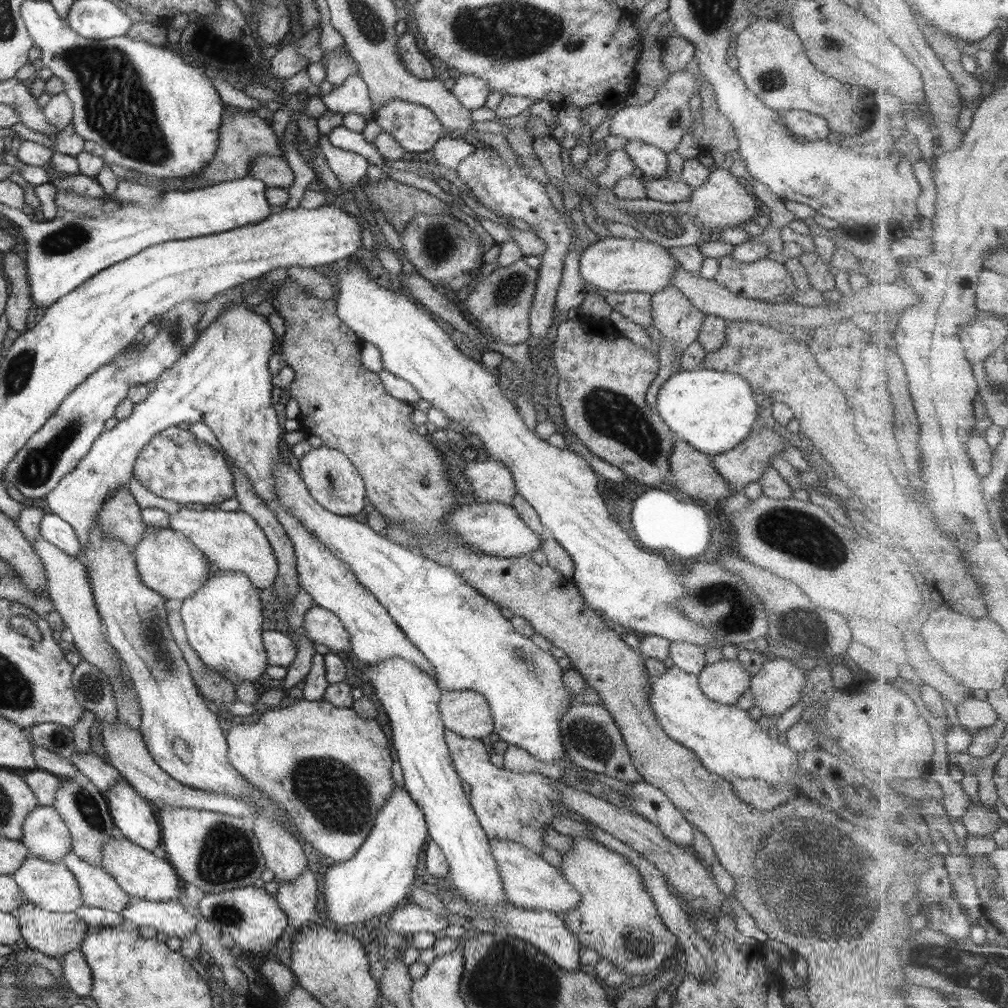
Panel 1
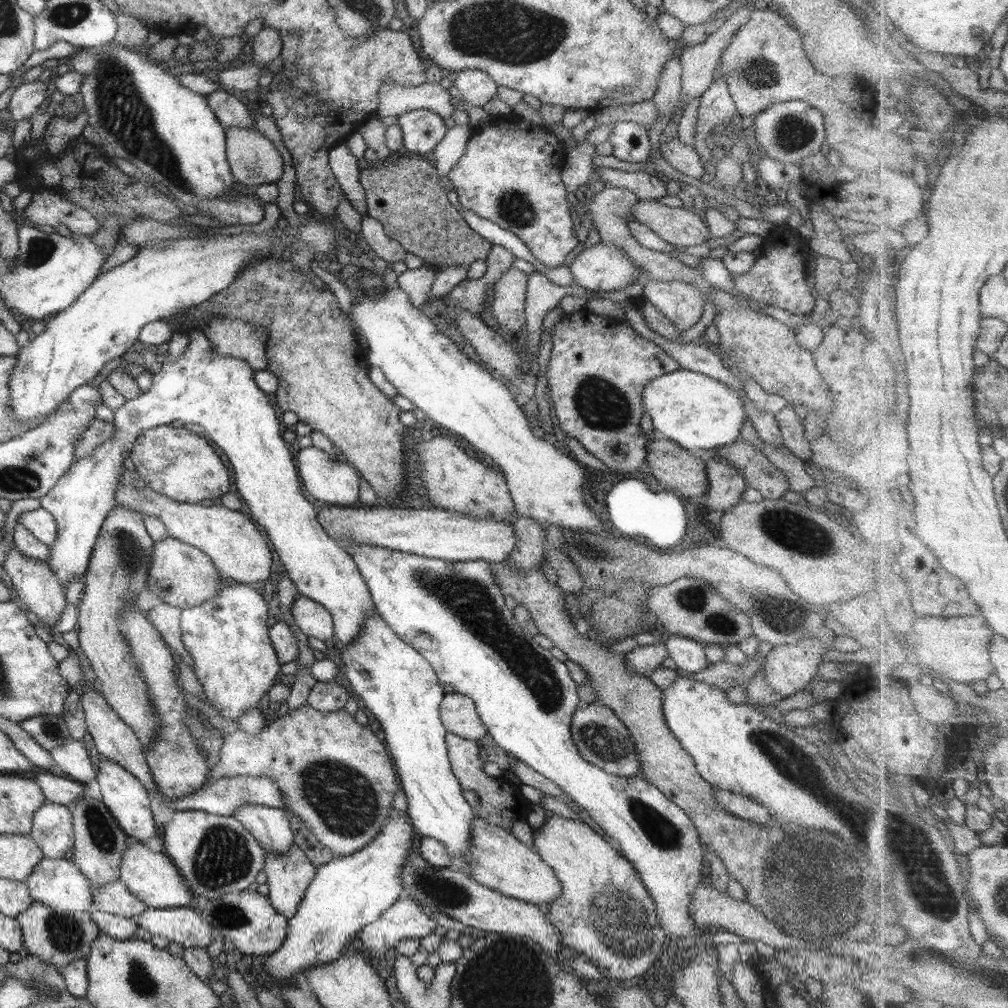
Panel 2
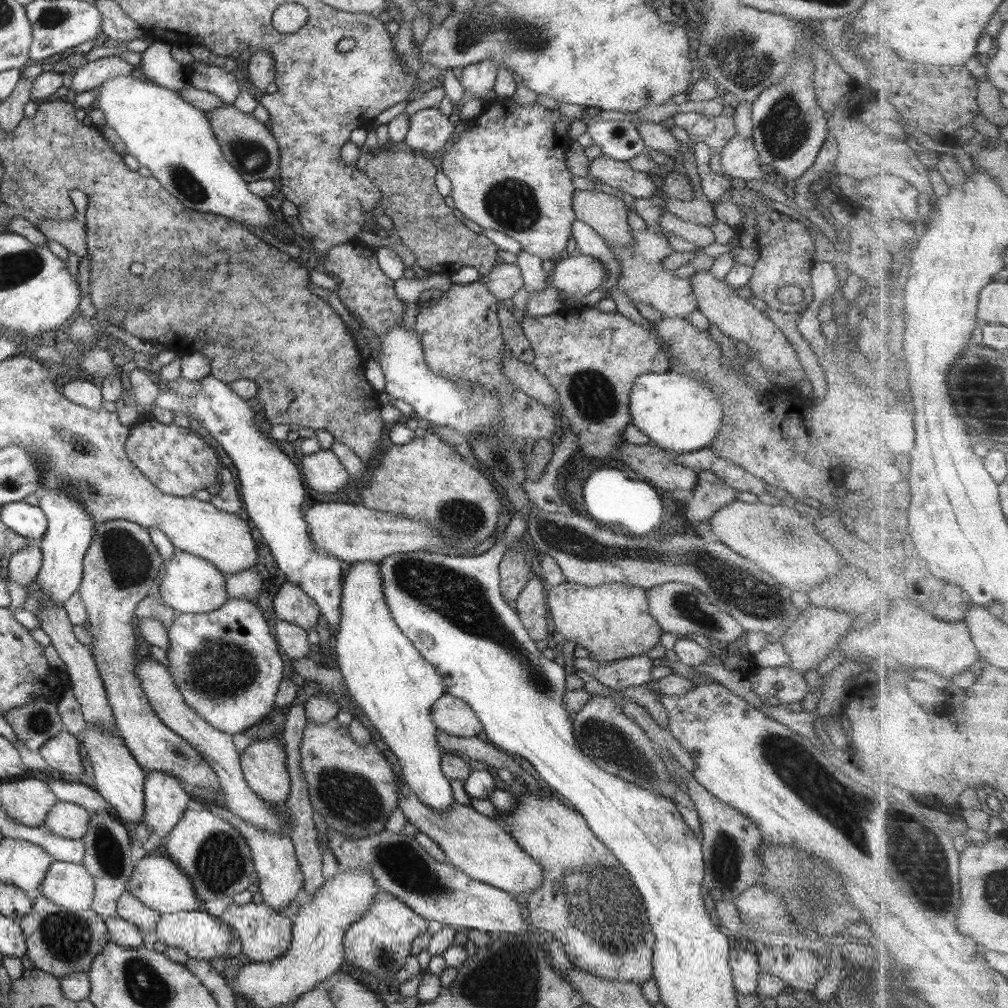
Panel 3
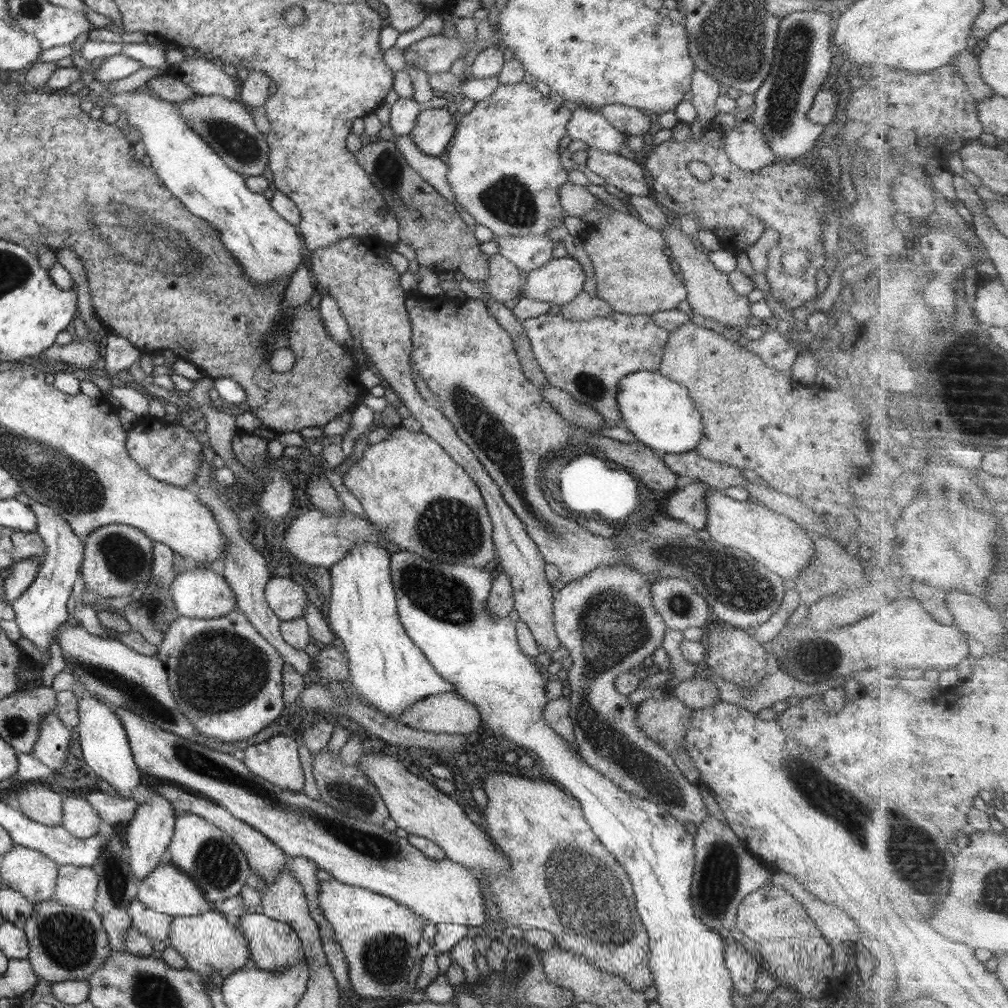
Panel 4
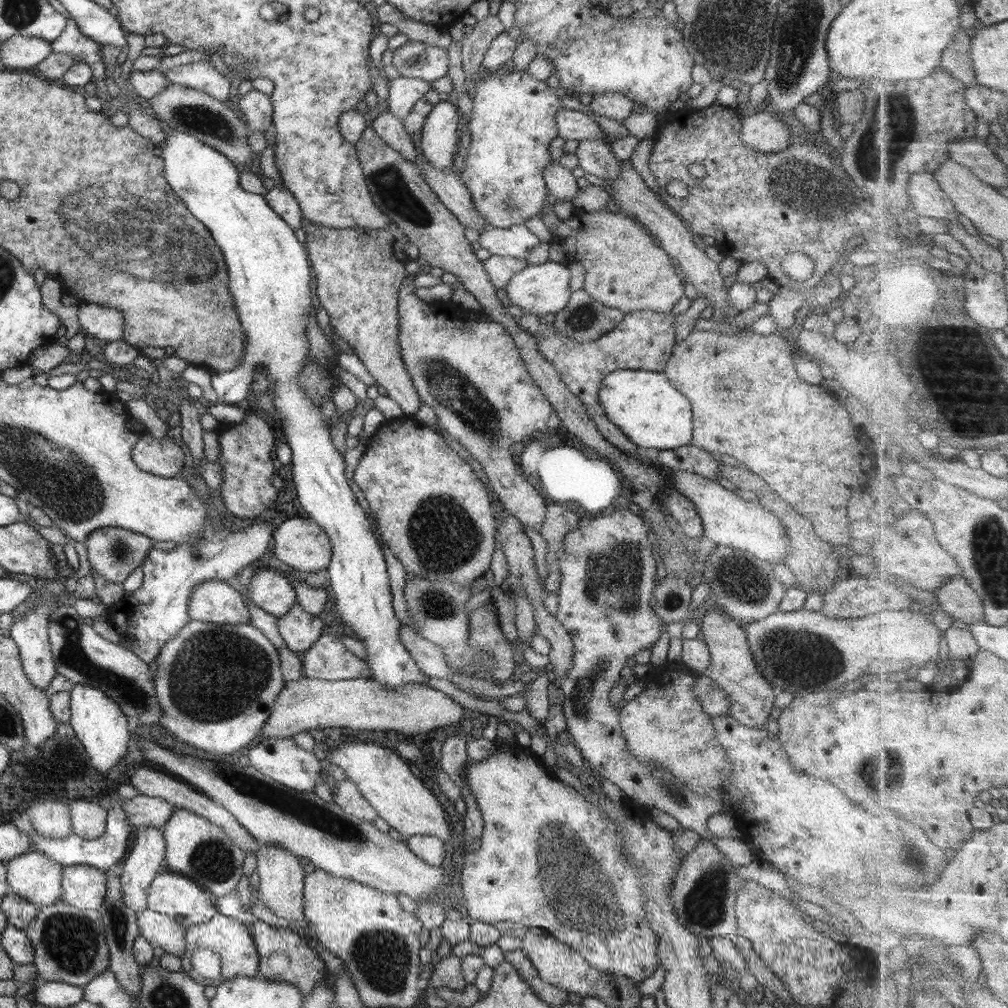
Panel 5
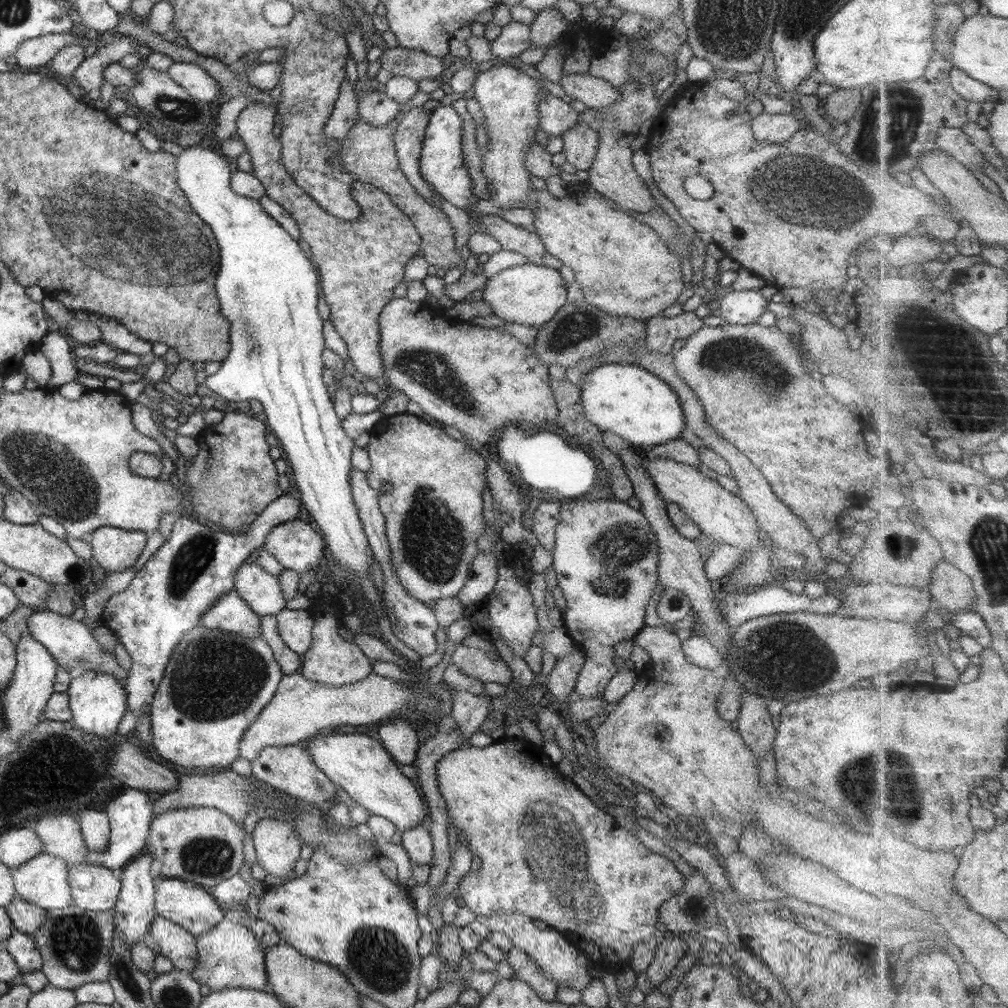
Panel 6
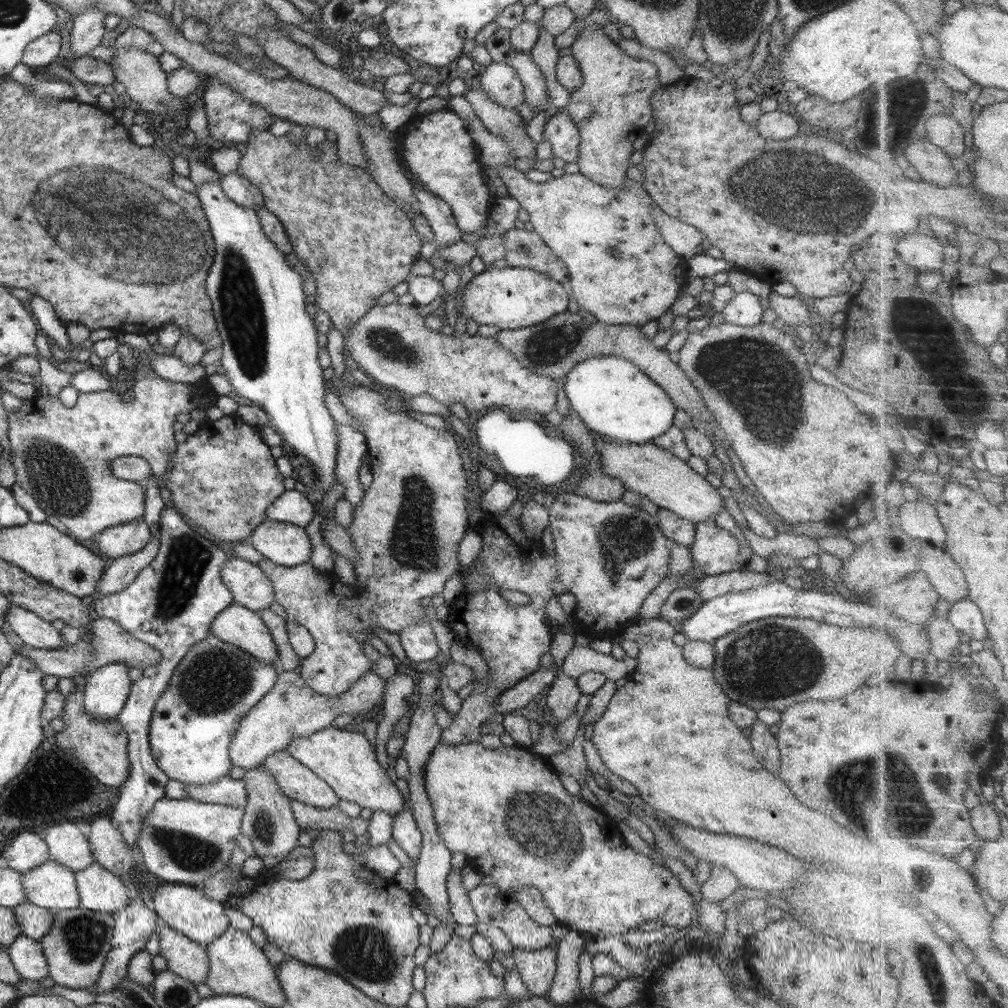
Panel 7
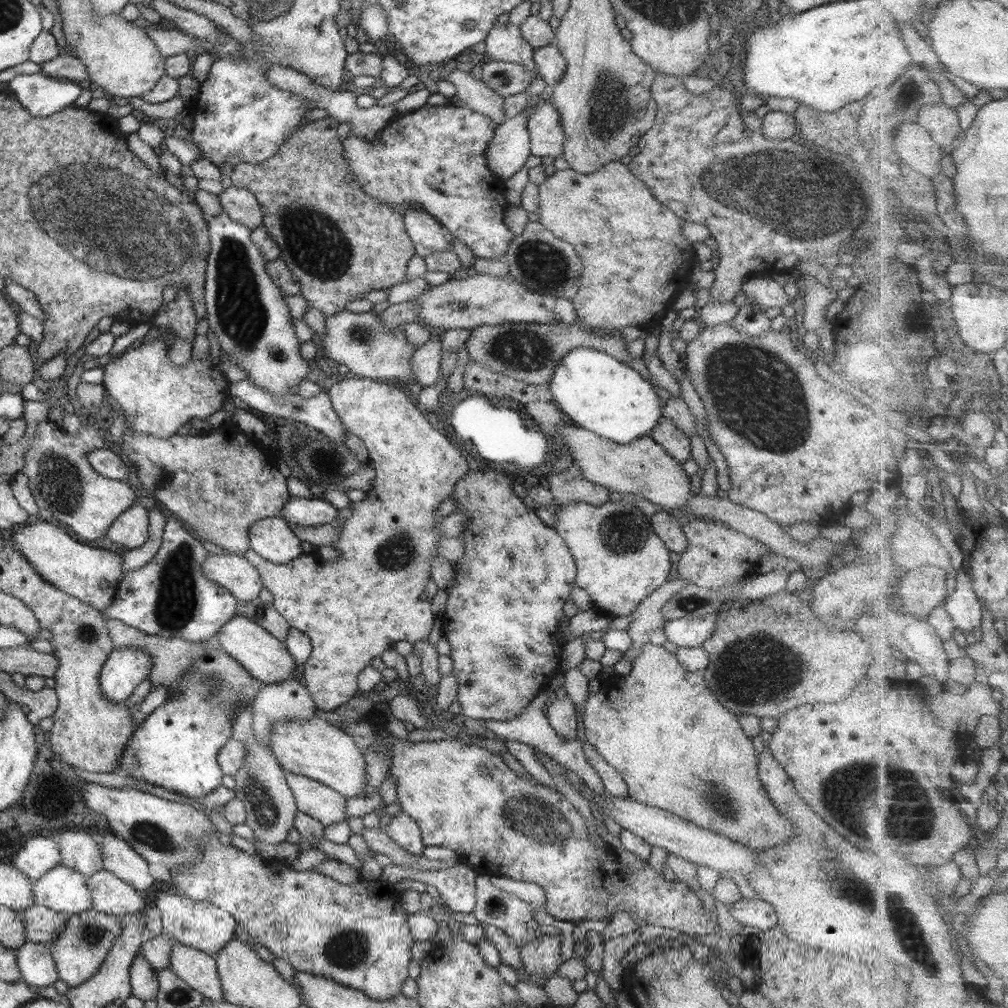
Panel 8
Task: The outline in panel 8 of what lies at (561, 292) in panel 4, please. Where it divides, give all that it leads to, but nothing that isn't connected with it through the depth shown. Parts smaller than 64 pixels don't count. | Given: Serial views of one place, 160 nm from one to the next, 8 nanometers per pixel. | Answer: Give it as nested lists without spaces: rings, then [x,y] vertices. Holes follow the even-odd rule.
[[[477,273],[472,277],[450,278],[440,285],[431,285],[409,301],[416,306],[417,322],[421,320],[421,324],[426,324],[425,327],[429,330],[439,328],[446,331],[461,328],[469,331],[481,325],[557,322],[571,324],[577,320],[571,300],[531,292],[508,276],[499,278],[483,273]]]

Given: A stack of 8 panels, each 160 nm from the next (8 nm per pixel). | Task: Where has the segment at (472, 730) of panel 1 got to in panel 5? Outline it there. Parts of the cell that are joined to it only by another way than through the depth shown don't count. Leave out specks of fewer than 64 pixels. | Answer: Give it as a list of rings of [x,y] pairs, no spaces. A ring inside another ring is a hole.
[[[301,676],[297,680],[285,681],[278,695],[257,734],[259,740],[265,737],[281,740],[309,728],[391,730],[403,736],[415,735],[441,726],[454,726],[466,711],[443,692],[425,683],[385,688],[373,678],[328,681]]]

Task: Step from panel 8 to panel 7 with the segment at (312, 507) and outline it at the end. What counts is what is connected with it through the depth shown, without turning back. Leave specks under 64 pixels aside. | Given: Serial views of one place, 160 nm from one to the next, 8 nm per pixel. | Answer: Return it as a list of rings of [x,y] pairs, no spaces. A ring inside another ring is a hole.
[[[287,490],[267,507],[264,520],[305,527],[313,520],[315,510],[299,492]]]

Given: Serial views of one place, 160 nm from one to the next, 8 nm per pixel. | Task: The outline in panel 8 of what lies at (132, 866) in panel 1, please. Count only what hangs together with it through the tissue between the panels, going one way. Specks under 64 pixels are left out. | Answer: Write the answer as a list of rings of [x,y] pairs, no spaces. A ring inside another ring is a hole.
[[[176,891],[158,893],[155,908],[161,913],[163,933],[175,943],[193,948],[214,957],[234,937],[234,919],[223,910],[209,905],[207,902],[197,902]]]

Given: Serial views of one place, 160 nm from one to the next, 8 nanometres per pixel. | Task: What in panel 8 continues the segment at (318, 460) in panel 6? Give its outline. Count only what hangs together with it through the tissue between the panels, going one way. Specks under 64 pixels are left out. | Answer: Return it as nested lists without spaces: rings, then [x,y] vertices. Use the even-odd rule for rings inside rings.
[[[222,212],[219,216],[207,219],[210,249],[204,270],[204,307],[208,327],[217,336],[220,352],[228,356],[228,360],[247,372],[248,379],[257,386],[262,386],[274,397],[297,395],[294,388],[301,379],[306,379],[308,372],[306,360],[298,355],[301,344],[293,335],[292,317],[282,301],[282,294],[277,286],[267,277],[263,260],[258,248],[250,241],[250,231],[243,225],[231,221]]]

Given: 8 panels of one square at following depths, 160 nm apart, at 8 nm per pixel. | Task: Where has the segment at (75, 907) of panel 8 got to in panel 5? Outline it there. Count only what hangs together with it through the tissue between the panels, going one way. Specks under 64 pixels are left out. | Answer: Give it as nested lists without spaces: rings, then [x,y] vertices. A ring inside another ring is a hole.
[[[31,850],[9,860],[5,866],[10,892],[35,906],[35,909],[61,901],[63,865],[42,852]]]

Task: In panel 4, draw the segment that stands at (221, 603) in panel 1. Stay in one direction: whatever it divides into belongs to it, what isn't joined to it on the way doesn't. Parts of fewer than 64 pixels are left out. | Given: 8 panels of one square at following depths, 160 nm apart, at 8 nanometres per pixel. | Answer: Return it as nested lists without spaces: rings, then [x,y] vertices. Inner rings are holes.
[[[237,609],[211,619],[179,615],[164,630],[154,657],[163,663],[167,686],[177,709],[201,737],[217,738],[222,743],[244,742],[275,720],[285,705],[282,701],[283,659]]]

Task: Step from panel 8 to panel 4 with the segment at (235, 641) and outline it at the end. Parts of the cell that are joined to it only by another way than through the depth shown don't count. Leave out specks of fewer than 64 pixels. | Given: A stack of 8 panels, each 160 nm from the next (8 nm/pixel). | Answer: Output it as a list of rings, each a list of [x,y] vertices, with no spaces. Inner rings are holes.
[[[191,563],[172,580],[169,596],[174,610],[187,618],[199,620],[219,618],[236,609],[234,594],[231,592],[226,580],[221,575],[209,572],[201,565],[194,567],[194,564]]]

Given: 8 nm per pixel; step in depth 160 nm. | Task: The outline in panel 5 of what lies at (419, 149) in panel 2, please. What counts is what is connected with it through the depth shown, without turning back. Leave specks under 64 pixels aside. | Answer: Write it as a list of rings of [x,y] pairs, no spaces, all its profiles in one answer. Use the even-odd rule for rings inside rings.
[[[449,101],[432,105],[420,128],[421,152],[433,168],[446,170],[452,166],[458,145],[458,130],[463,123],[459,110]]]

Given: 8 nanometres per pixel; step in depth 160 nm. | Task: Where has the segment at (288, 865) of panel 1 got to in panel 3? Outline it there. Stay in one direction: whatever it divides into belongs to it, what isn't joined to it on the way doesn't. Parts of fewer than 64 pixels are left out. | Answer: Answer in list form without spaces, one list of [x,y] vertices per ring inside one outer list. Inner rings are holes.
[[[154,658],[141,660],[134,664],[134,675],[140,682],[143,694],[147,697],[147,703],[153,709],[155,716],[177,736],[191,745],[211,767],[217,775],[220,787],[223,792],[223,806],[233,815],[242,821],[251,823],[260,829],[267,829],[272,833],[282,832],[282,820],[266,808],[263,801],[248,787],[245,782],[242,770],[239,768],[239,753],[235,751],[231,735],[215,730],[209,726],[193,709],[189,709],[183,702],[181,693],[175,688],[167,667],[156,661]]]

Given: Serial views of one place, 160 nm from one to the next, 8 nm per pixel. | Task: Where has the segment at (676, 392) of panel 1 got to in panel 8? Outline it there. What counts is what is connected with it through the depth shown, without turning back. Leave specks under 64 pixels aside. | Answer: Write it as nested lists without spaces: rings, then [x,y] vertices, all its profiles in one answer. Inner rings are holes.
[[[593,348],[566,352],[553,367],[546,385],[565,420],[616,444],[648,436],[662,417],[653,387],[625,363]]]

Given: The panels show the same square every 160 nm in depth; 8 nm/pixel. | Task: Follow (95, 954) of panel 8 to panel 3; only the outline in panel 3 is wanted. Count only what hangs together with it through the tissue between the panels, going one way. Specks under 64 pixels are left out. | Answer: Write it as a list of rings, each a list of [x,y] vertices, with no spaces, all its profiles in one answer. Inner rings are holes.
[[[41,894],[31,902],[31,910],[18,923],[25,942],[25,963],[57,979],[71,973],[89,973],[92,960],[109,942],[104,920],[90,909],[65,911]]]

